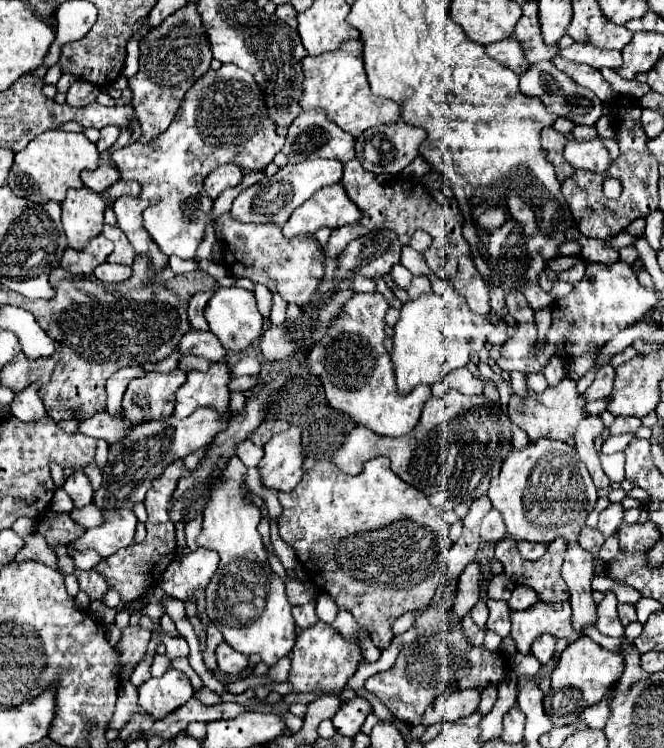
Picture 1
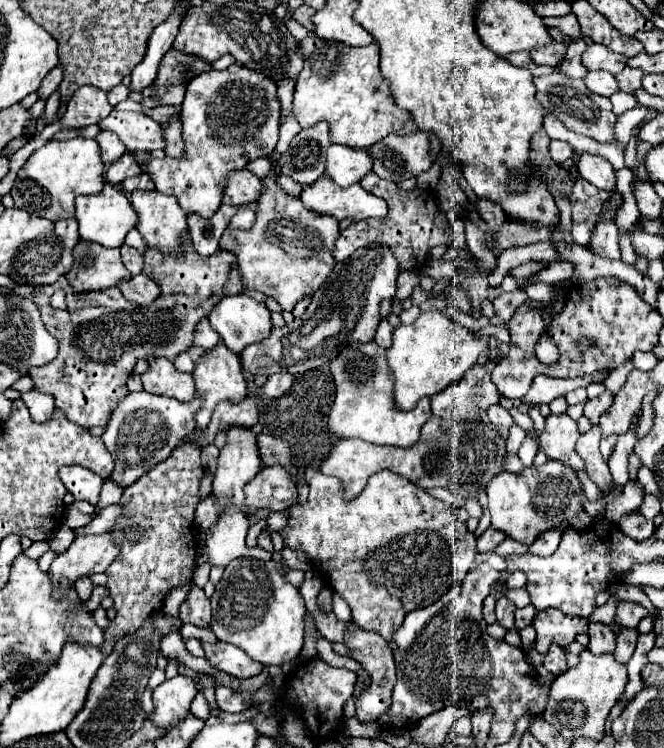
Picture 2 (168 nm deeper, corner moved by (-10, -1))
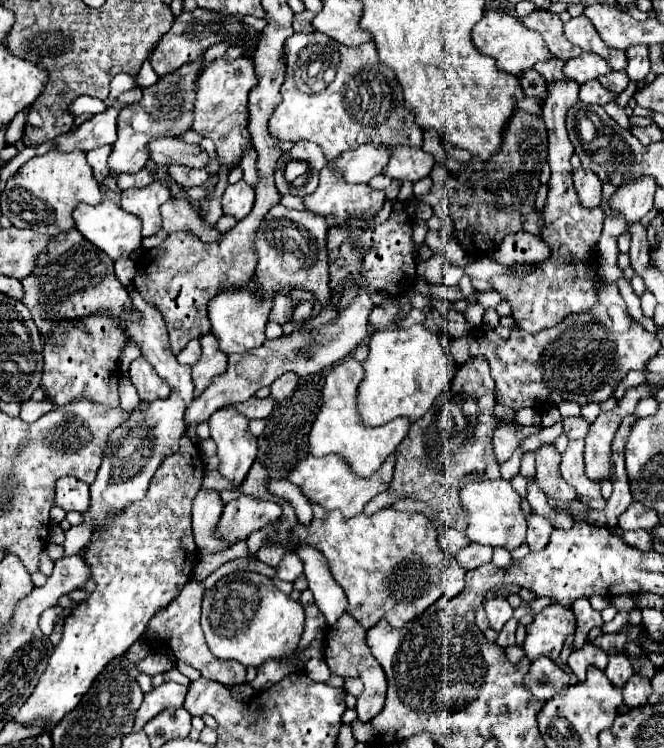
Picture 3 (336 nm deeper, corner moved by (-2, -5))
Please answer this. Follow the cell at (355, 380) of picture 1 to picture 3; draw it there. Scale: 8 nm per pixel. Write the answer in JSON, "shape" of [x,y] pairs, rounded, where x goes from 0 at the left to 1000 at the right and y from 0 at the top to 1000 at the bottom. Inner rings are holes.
{"shape":[[[532,476],[517,479],[517,484],[508,484],[492,505],[489,505],[489,516],[486,516],[486,543],[477,553],[477,561],[471,564],[468,580],[465,580],[465,602],[471,610],[489,610],[489,607],[511,607],[517,610],[529,628],[535,628],[535,634],[541,636],[559,636],[562,631],[568,631],[574,626],[574,620],[583,615],[583,610],[589,604],[598,602],[598,596],[607,591],[607,586],[613,583],[613,575],[619,570],[616,559],[595,559],[586,567],[559,572],[559,570],[547,570],[544,559],[541,559],[541,548],[538,548],[538,521],[541,521],[541,511],[547,508],[547,487],[538,484]]]}

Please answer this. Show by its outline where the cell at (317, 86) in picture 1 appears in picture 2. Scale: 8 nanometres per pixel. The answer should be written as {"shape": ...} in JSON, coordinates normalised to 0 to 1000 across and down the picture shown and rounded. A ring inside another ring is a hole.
{"shape":[[[462,48],[450,56],[447,70],[459,86],[444,107],[441,126],[441,155],[453,171],[489,160],[498,171],[498,190],[532,198],[556,198],[589,176],[613,182],[628,174],[619,152],[595,139],[586,110],[571,96],[568,56],[535,64],[517,56]]]}

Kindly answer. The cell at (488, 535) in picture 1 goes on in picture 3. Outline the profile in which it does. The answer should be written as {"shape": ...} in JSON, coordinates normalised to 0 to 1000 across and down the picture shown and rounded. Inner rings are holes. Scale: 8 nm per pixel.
{"shape":[[[709,725],[700,733],[694,733],[685,746],[700,762],[709,762],[709,759],[739,751],[739,743],[742,743],[742,730],[727,730],[721,725]]]}

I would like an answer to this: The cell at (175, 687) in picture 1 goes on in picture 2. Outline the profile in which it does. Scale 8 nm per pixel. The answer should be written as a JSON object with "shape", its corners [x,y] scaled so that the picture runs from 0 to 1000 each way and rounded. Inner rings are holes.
{"shape":[[[264,904],[258,909],[248,909],[230,922],[230,952],[224,957],[233,971],[248,973],[270,960],[279,960],[285,952],[285,941],[294,933],[297,920],[288,906],[279,904]]]}

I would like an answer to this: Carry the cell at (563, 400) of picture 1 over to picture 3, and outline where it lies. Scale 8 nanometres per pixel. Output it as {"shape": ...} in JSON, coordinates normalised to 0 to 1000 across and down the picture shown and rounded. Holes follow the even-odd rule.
{"shape":[[[821,594],[806,602],[806,615],[809,615],[809,642],[818,652],[821,660],[833,663],[839,668],[836,682],[845,682],[854,676],[857,668],[866,668],[866,652],[857,644],[848,644],[848,636],[842,634],[842,618],[845,607],[833,594]]]}

